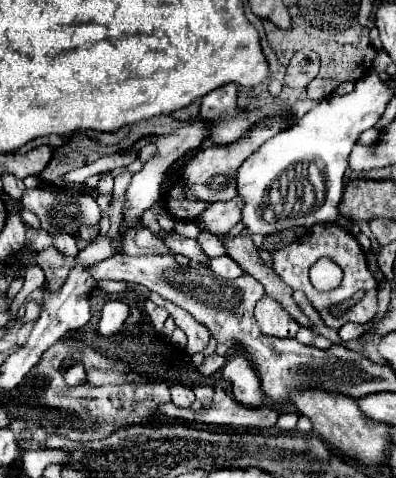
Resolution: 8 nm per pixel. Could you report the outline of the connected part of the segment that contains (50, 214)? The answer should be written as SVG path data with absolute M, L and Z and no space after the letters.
M25 189L21 205L41 219L41 227L51 233L77 233L79 225L97 225L101 209L95 195L75 195L67 189Z

